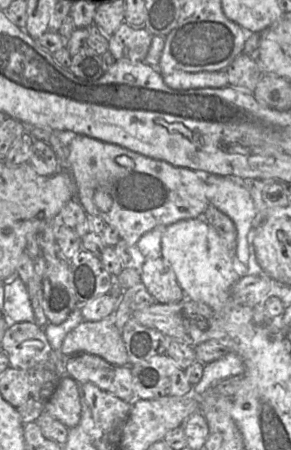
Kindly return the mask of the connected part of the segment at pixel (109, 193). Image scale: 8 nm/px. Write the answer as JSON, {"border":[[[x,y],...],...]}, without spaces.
{"border":[[[77,135],[68,145],[68,164],[75,184],[75,198],[88,215],[101,217],[106,225],[117,230],[128,245],[137,269],[141,269],[145,261],[137,247],[143,234],[181,220],[202,218],[210,205],[204,175],[117,144]]]}

